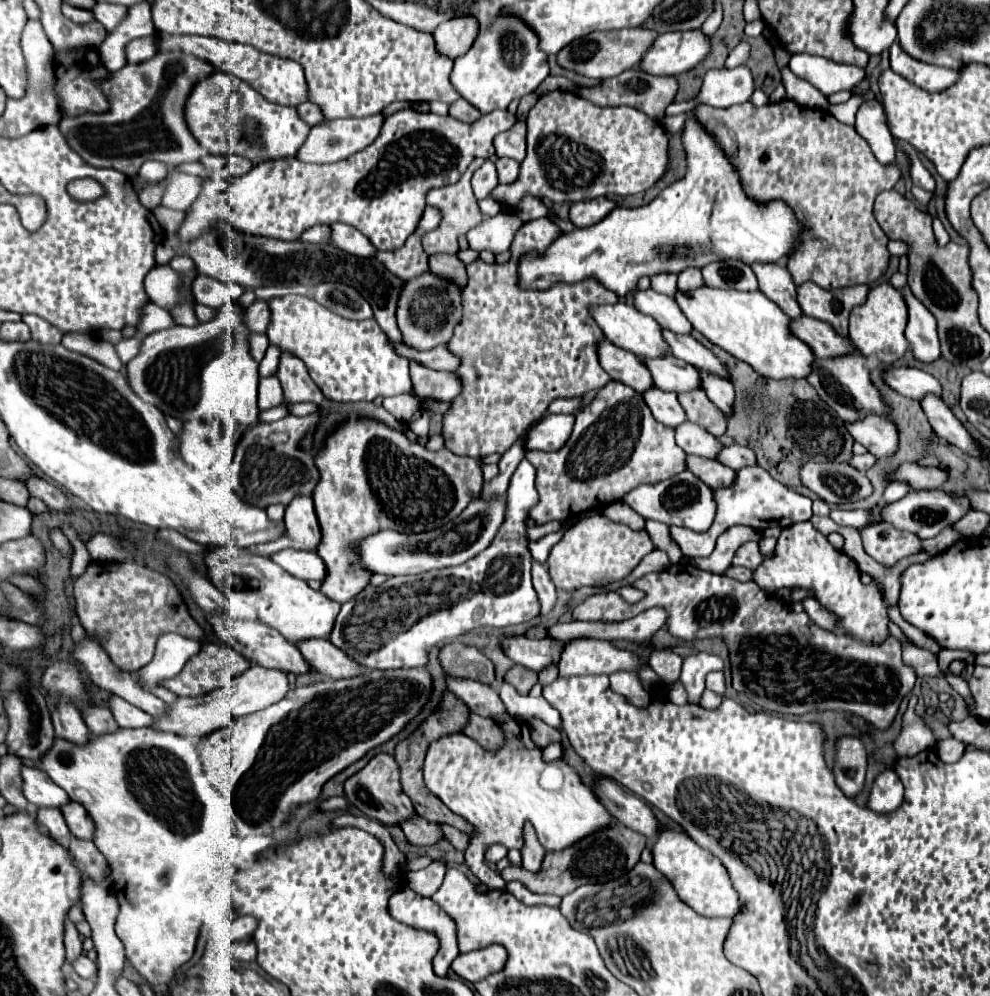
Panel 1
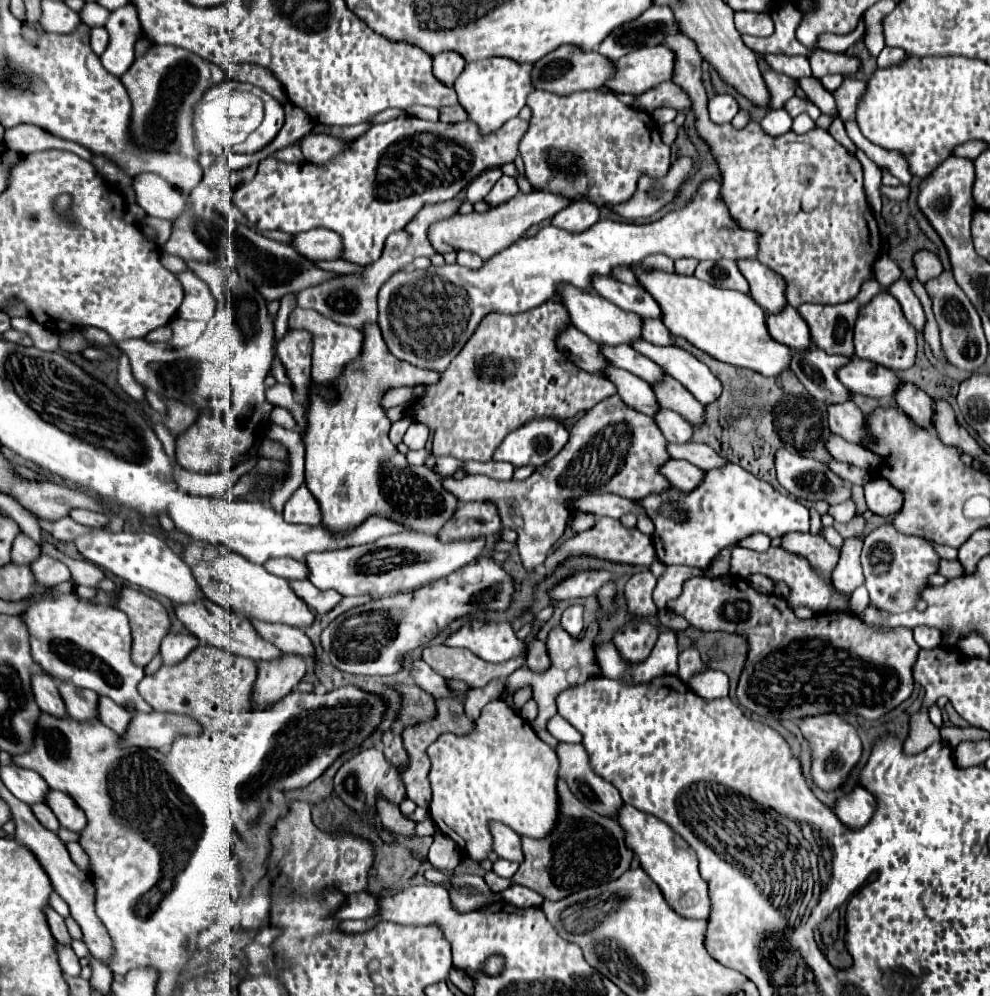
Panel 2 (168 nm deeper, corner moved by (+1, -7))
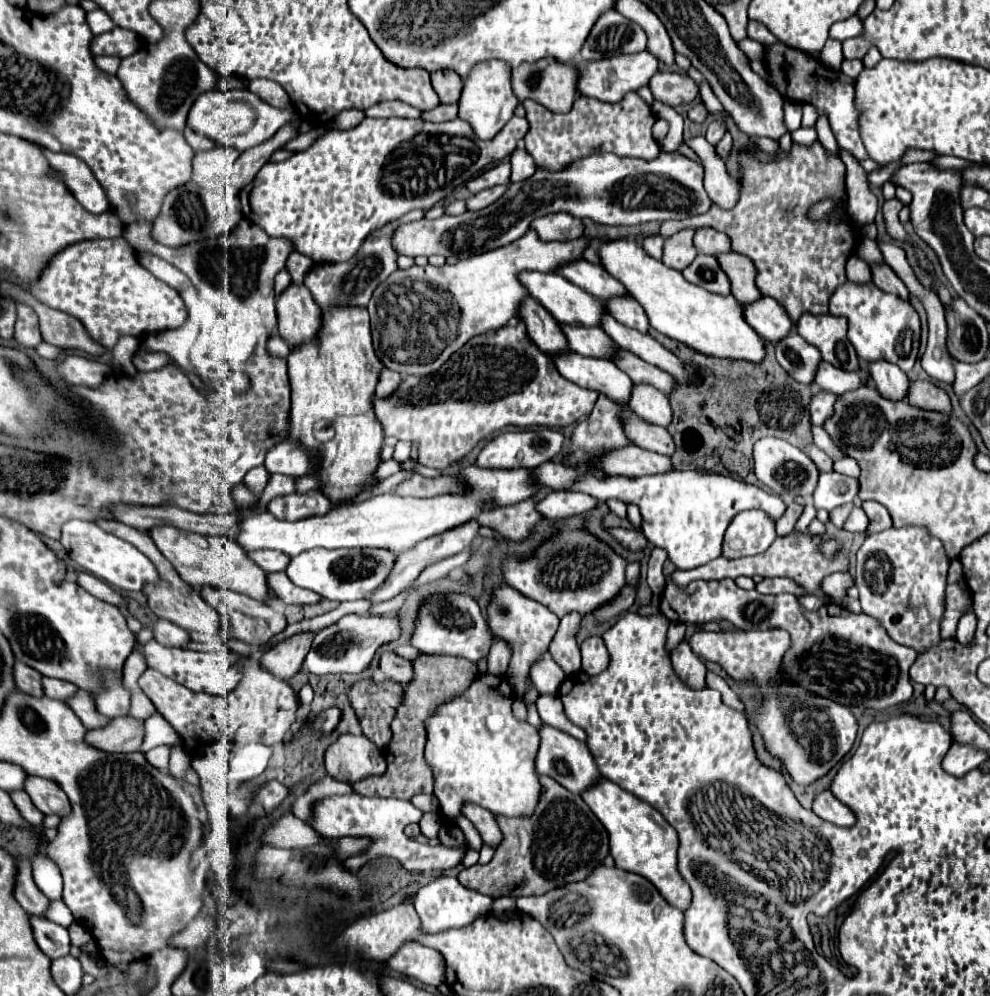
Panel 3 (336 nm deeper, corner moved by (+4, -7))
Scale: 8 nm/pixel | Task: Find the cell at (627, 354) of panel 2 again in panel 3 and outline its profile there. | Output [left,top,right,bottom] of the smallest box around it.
[560,323,618,359]

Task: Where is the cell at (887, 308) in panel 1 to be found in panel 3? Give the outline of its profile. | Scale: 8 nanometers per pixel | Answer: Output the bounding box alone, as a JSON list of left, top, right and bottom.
[828,281,920,373]

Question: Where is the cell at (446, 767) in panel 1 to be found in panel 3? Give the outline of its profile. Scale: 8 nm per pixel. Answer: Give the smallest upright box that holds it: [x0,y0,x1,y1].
[426,673,540,823]

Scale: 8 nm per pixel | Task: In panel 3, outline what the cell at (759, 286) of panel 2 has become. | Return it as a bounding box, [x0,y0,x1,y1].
[716,253,762,305]

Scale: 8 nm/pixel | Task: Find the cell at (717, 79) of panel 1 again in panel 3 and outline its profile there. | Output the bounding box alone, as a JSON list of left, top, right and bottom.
[706,119,726,145]

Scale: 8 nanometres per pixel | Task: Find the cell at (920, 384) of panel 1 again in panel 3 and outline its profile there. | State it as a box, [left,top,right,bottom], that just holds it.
[814,361,868,393]

